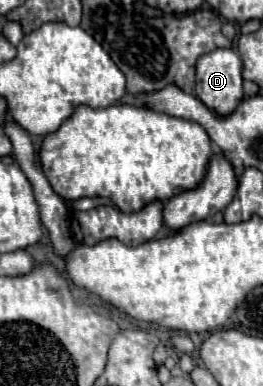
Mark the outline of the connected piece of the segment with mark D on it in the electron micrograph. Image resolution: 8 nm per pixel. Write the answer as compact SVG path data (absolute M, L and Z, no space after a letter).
M231 48L213 50L197 60L195 96L217 116L229 116L243 100L241 58Z

